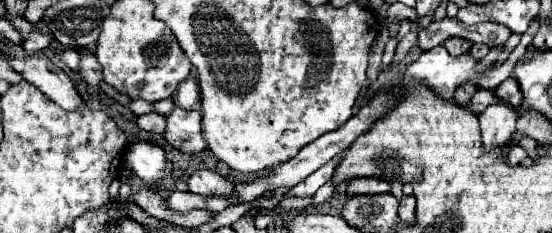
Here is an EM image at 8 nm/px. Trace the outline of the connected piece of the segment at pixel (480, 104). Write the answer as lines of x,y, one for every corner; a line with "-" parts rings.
477,90
477,94
473,96
471,106
467,106
467,108
473,110
475,114
481,114
487,106
491,106
491,104
499,104
499,102
503,102
503,100
497,98
493,90

